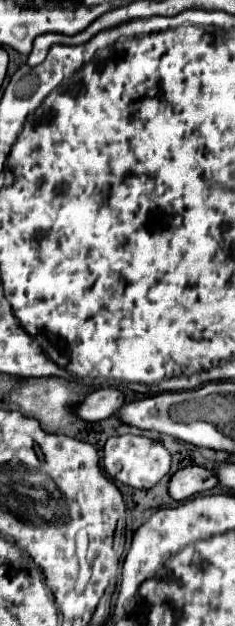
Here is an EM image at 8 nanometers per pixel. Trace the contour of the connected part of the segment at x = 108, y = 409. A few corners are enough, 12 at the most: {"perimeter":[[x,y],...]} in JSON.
{"perimeter":[[121,389],[93,391],[77,409],[85,421],[103,421],[125,403]]}

